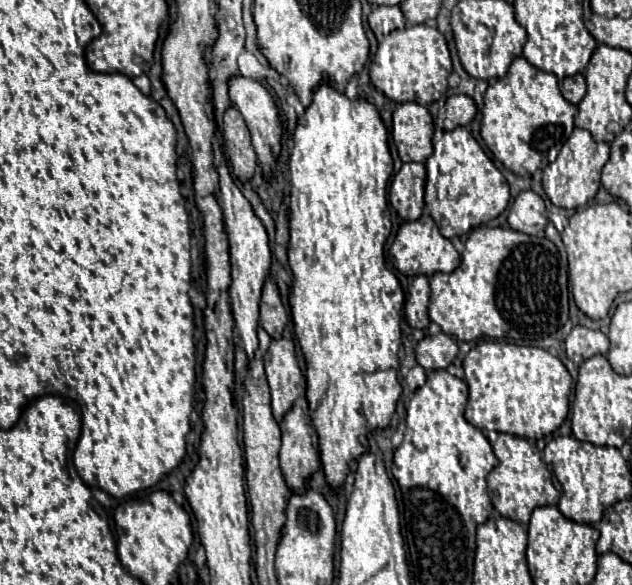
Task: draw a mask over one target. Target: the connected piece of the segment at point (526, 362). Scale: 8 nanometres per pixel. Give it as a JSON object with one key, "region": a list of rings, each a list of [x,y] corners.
{"region":[[[478,342],[464,358],[466,382],[470,388],[468,404],[466,404],[466,420],[480,430],[496,430],[506,434],[516,434],[528,440],[538,440],[550,436],[560,428],[568,414],[568,396],[572,392],[572,376],[560,358],[552,356],[544,348],[536,346],[516,346],[506,342]]]}

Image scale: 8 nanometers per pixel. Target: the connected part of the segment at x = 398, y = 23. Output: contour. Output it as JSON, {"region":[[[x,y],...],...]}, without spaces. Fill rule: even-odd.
{"region":[[[376,6],[368,16],[368,24],[376,34],[386,36],[392,30],[402,30],[406,26],[406,18],[402,16],[400,6]]]}

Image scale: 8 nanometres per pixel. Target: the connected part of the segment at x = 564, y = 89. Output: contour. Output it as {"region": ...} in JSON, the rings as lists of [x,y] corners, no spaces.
{"region":[[[574,74],[574,76],[568,76],[562,80],[562,86],[560,86],[560,92],[562,96],[572,102],[572,104],[578,104],[584,94],[586,94],[586,80],[582,74]]]}

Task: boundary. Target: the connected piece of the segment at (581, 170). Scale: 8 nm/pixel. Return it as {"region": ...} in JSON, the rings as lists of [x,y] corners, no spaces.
{"region":[[[574,128],[572,136],[562,146],[558,158],[544,168],[542,186],[546,196],[552,200],[552,204],[562,208],[586,206],[588,200],[592,200],[600,188],[600,170],[606,164],[608,154],[610,154],[610,146],[606,142],[598,144],[590,132]]]}

